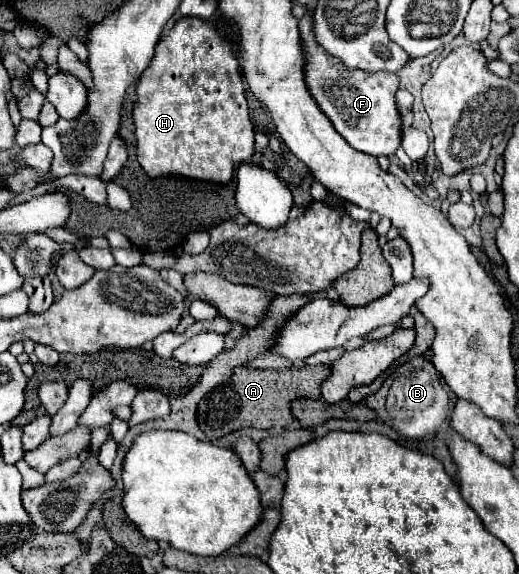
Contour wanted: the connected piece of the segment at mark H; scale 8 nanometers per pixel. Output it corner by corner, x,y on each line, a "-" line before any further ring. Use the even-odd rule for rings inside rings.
198,17
192,19
180,19
170,33
156,45
156,53
154,59
150,61
150,65
146,67
146,71
140,75
140,83
136,85
136,95
138,95
138,103
134,107
134,125
136,125
136,141
138,141
138,149
136,149
136,157
138,163
142,165
142,169
150,175
150,177
160,177
160,175
182,175
182,177
190,177
190,179
200,179
200,181
208,181
214,185
228,185
234,169
244,163
250,161
254,155
254,127
250,123
250,113
248,113
248,101
246,101
246,91
242,85
242,77
238,71
238,59
234,57
232,49
228,47
228,43
218,35
218,31
210,25
204,23

